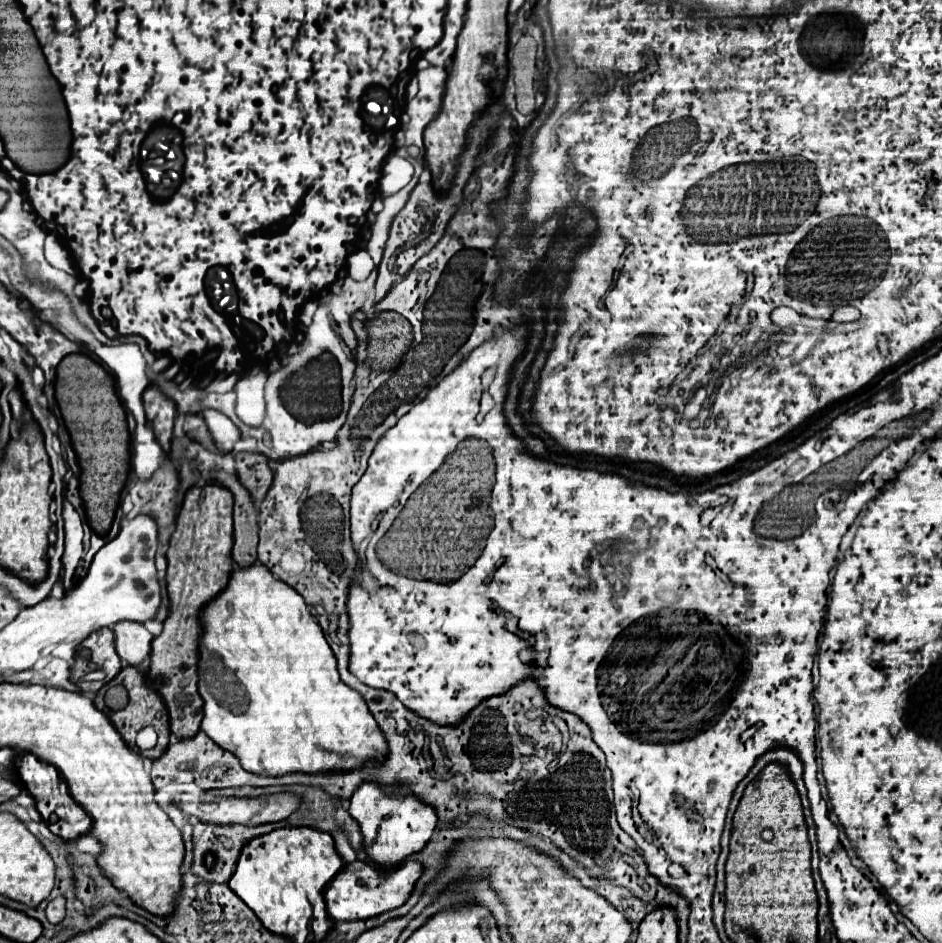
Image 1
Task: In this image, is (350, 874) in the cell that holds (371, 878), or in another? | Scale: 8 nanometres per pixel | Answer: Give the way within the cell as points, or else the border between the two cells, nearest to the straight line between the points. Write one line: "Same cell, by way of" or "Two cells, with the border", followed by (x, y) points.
Same cell, by way of (363, 873)

